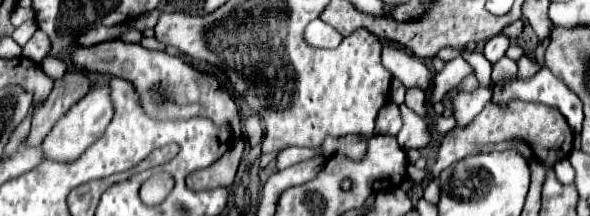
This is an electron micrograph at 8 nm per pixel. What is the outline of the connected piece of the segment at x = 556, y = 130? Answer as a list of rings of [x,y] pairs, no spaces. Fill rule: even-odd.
[[[511,100],[507,104],[487,104],[471,122],[469,126],[461,128],[453,128],[449,130],[439,144],[439,152],[437,152],[437,160],[435,164],[429,168],[429,174],[433,178],[437,178],[441,174],[441,170],[445,170],[447,166],[451,166],[457,160],[463,160],[465,156],[471,156],[475,152],[481,152],[481,148],[485,144],[497,144],[509,138],[519,138],[525,144],[529,144],[529,148],[533,150],[533,154],[549,168],[553,170],[555,162],[563,160],[569,156],[571,148],[573,148],[573,130],[569,128],[565,116],[551,106],[545,104],[533,104],[533,102],[521,102],[521,100]]]

